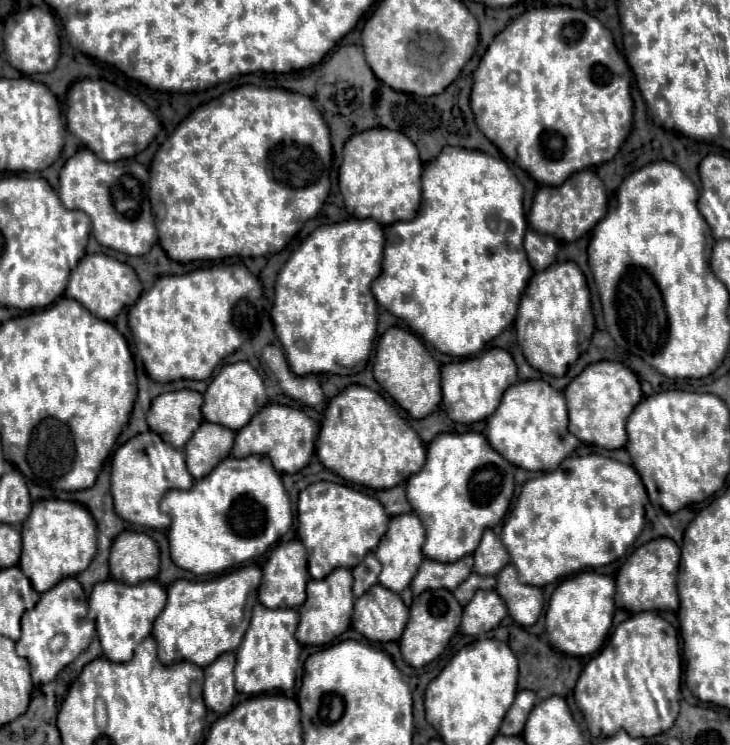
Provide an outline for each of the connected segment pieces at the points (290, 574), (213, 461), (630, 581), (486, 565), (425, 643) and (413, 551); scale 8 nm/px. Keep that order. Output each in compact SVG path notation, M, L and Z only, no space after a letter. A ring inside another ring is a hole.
M299 539L277 543L271 549L271 555L263 567L263 579L259 587L259 601L269 607L299 607L305 601L305 587L309 581L307 573L307 551L303 549L303 543Z
M203 421L185 445L185 461L193 479L205 477L223 457L229 455L235 433L223 425Z
M669 537L653 539L637 547L617 573L615 605L619 609L639 613L639 611L677 611L677 569L679 569L679 547Z
M485 529L481 543L473 553L473 559L475 559L475 573L497 575L499 569L503 569L503 565L509 563L509 553L507 549L503 549L499 537L491 529Z
M427 589L417 599L413 599L411 615L407 621L407 627L403 631L403 637L399 641L403 661L411 667L423 667L429 661L433 661L437 655L441 655L449 643L449 639L455 635L457 625L461 621L463 607L447 589Z
M401 513L399 517L391 517L387 533L383 535L383 541L379 541L377 549L375 549L375 557L379 557L383 571L379 575L379 583L395 593L401 593L409 583L411 577L415 577L421 561L423 561L423 547L425 541L425 531L423 525L419 521L419 517L415 513Z

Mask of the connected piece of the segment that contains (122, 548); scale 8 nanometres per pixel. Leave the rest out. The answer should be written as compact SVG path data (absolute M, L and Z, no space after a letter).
M123 531L113 541L109 565L111 577L127 585L155 579L159 573L159 547L145 533Z

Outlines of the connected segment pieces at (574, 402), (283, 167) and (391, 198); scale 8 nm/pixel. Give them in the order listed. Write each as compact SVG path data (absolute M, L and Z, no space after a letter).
M597 361L587 365L567 387L565 387L569 431L583 443L599 445L605 449L619 449L627 443L625 421L633 407L641 401L641 385L637 375L619 361Z
M241 85L223 93L219 99L213 99L201 107L197 107L187 119L183 119L177 129L167 137L167 141L157 149L149 173L149 199L155 215L155 225L159 231L159 243L165 253L179 261L195 261L195 259L223 259L223 257L263 257L267 253L281 251L287 241L305 225L305 221L313 219L329 193L329 169L331 169L331 141L329 127L325 125L321 113L313 105L309 97L301 93L293 93L285 89L263 89L255 85Z
M383 127L355 133L355 137L351 137L343 149L343 163L339 167L339 191L347 205L351 201L363 199L369 207L347 209L347 213L357 219L373 217L381 225L413 219L417 215L415 209L421 203L421 169L423 163L417 149L409 137L403 137L403 133L395 133Z

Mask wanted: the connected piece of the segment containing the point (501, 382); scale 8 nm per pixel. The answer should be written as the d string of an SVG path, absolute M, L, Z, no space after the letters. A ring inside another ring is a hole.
M499 347L487 349L475 357L451 361L441 367L443 407L449 419L457 423L477 423L487 419L499 405L503 391L517 381L517 365L513 357Z

